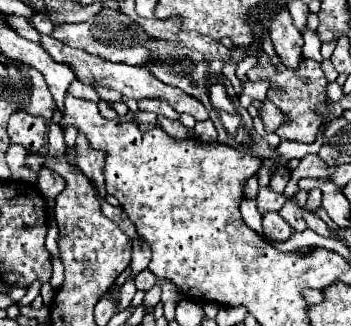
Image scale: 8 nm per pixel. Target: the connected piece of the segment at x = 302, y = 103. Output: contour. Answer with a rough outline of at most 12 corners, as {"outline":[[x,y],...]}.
{"outline":[[258,47],[250,81],[270,81],[268,99],[286,121],[280,139],[312,143],[328,103],[326,77],[312,59],[296,69]]}

